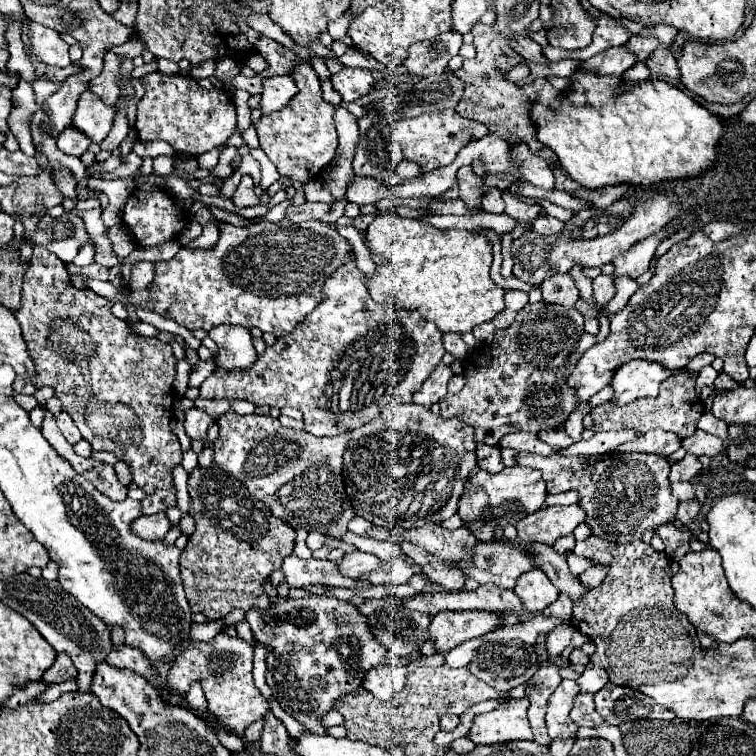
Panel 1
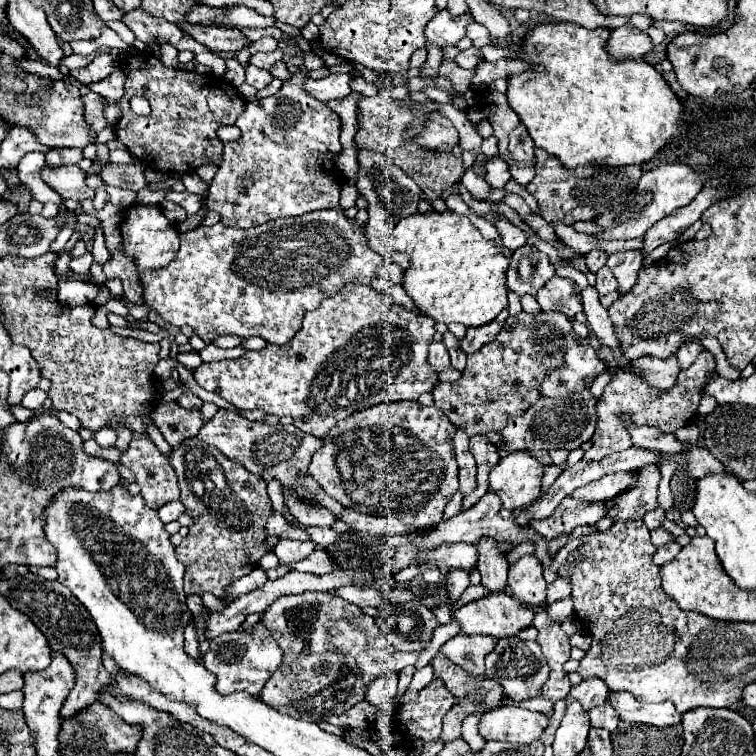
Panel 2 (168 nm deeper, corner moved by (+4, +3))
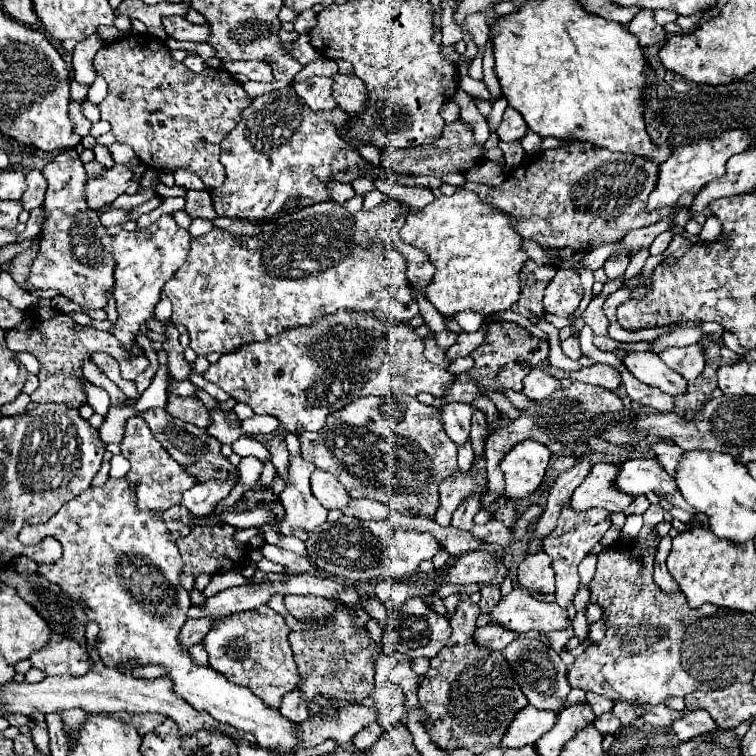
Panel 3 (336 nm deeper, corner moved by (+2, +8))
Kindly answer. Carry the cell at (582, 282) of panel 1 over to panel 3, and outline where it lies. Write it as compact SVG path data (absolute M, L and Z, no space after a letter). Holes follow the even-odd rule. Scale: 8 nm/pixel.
M625 351L623 365L643 383L651 387L659 387L663 393L679 395L685 393L687 381L669 369L655 353L651 351Z

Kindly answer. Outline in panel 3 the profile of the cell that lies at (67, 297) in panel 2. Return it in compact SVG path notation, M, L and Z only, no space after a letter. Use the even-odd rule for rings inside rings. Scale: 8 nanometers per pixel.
M161 293L161 300L155 308L155 318L159 321L168 321L172 314L172 304L168 301L168 298L164 293Z

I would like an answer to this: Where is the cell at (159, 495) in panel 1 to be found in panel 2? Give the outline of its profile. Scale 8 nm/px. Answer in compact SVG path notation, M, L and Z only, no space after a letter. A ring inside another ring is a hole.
M133 432L129 448L121 452L121 462L133 472L135 482L141 486L141 496L149 508L159 510L167 502L179 498L175 470L147 434Z

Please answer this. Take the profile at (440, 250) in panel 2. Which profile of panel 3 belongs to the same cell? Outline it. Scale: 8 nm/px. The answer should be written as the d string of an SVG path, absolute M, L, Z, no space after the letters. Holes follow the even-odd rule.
M457 191L451 197L437 197L431 205L409 213L399 237L425 251L429 261L435 265L435 275L425 287L425 297L435 305L435 309L443 315L455 315L461 311L475 311L483 317L509 309L519 299L519 271L523 263L529 259L521 249L521 235L513 231L511 219L489 205L483 205L473 191Z

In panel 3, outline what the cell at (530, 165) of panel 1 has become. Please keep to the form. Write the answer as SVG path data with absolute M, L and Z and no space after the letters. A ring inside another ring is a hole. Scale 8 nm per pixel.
M507 107L503 113L503 121L497 127L497 135L501 141L521 141L527 133L527 123L523 121L521 113L513 107Z

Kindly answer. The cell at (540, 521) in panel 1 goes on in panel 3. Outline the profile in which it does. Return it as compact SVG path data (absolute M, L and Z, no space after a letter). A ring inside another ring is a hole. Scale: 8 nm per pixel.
M597 463L593 471L585 477L585 481L571 495L573 511L589 511L595 507L603 507L607 511L625 511L633 497L627 493L617 493L613 489L613 477L617 475L617 465L613 463ZM605 479L605 487L601 483Z

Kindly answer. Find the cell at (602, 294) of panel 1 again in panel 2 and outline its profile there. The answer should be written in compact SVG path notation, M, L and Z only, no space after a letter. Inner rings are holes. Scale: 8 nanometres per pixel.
M603 266L603 268L597 272L597 292L599 292L599 296L605 296L605 294L613 292L615 288L617 288L615 276L611 274L609 268Z

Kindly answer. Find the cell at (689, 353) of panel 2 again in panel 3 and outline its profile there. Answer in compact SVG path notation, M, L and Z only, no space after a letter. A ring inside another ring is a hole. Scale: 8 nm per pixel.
M679 327L679 329L673 329L671 333L667 335L659 335L659 339L655 341L655 353L659 353L663 347L687 347L687 345L693 345L697 343L705 333L697 327Z

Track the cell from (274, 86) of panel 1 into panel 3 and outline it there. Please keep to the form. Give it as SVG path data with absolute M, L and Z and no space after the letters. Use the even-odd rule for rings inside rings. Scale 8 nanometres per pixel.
M227 61L223 63L223 67L231 75L243 75L249 81L273 81L271 65L267 65L265 61Z

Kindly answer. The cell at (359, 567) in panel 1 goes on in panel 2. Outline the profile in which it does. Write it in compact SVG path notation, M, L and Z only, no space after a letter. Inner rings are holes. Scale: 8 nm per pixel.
M315 548L307 558L291 564L289 568L299 570L299 572L311 572L311 574L327 574L333 572L333 564L329 558L325 558L325 552L321 548Z

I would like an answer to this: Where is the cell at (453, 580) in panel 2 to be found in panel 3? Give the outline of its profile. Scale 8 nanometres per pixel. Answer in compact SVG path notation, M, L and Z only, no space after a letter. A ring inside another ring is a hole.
M459 595L461 601L457 611L449 619L453 633L437 657L431 659L431 667L425 673L417 695L421 707L429 713L425 729L437 747L445 751L469 747L481 753L487 747L499 745L501 733L505 733L515 713L527 705L527 699L513 679L513 671L505 665L501 651L487 651L473 643L479 605L471 603L469 595Z

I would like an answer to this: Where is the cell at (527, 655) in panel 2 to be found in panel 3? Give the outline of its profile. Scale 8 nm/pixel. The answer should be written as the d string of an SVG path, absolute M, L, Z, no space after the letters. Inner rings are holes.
M519 635L513 643L509 643L503 651L503 657L509 661L513 669L513 677L519 683L523 695L529 699L533 707L541 709L553 709L561 711L567 693L571 691L569 681L567 681L567 667L559 659L559 653L553 649L545 649L545 643L539 639L531 639L525 635Z

